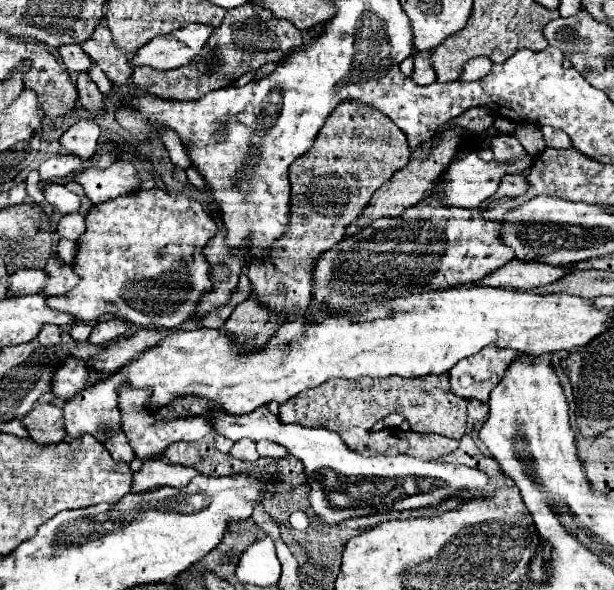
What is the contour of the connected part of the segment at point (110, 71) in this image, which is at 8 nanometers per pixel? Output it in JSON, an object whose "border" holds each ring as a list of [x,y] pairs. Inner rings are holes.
{"border":[[[98,26],[98,32],[90,40],[82,44],[84,52],[92,58],[94,64],[98,64],[106,76],[114,82],[114,86],[120,90],[122,96],[128,94],[128,78],[130,78],[130,64],[128,54],[120,48],[114,48],[112,34],[108,26]]]}

